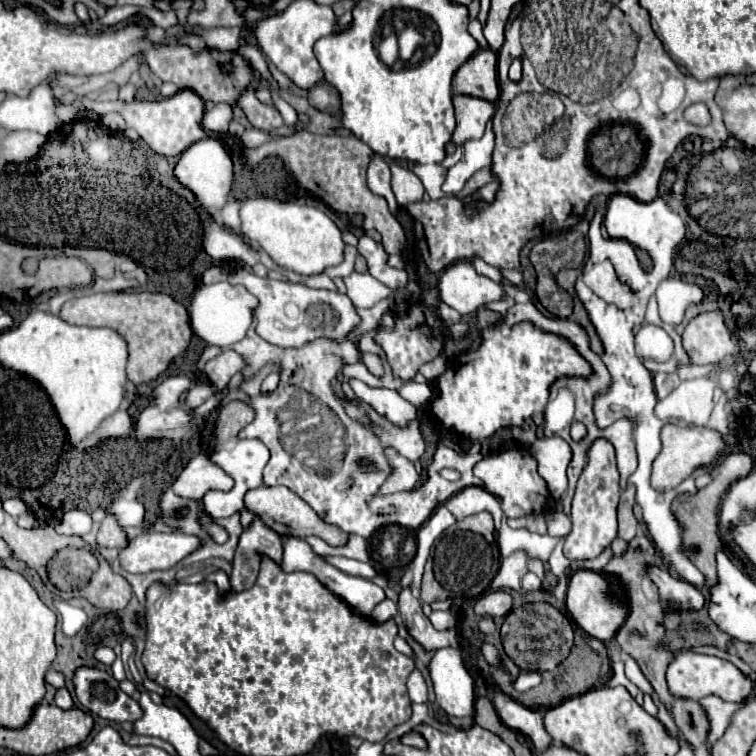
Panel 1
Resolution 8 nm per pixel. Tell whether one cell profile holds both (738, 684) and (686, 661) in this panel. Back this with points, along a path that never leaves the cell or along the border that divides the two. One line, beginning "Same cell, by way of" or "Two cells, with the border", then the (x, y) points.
Same cell, by way of (733, 675), (709, 681), (686, 663)

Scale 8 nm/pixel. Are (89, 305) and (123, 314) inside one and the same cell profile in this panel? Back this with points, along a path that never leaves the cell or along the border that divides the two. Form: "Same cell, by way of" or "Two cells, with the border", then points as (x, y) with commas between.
Same cell, by way of (105, 314)

